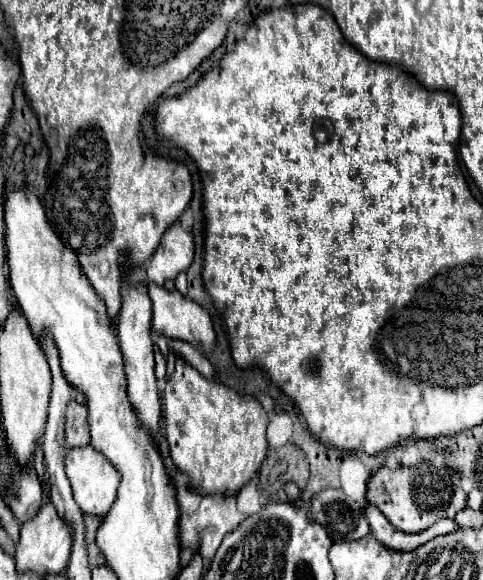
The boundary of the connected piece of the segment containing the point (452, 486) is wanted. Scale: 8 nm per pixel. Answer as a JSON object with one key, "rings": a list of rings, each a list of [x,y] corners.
{"rings":[[[419,462],[413,468],[397,468],[381,478],[369,478],[365,502],[379,508],[397,530],[415,534],[443,518],[455,518],[455,514],[467,506],[467,494],[461,488],[461,478],[455,470]]]}

